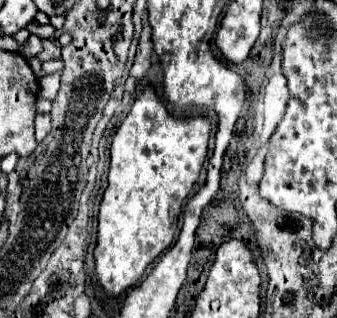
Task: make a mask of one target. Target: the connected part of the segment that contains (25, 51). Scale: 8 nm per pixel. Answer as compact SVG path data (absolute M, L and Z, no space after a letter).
M30 35L27 45L23 47L19 52L26 58L30 59L33 56L38 56L42 51L42 43L39 37L36 35Z

